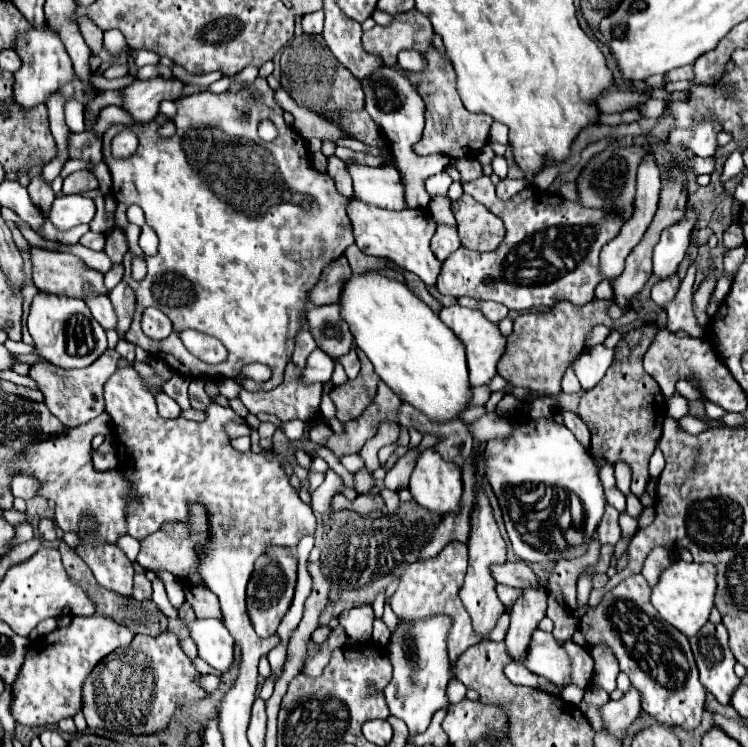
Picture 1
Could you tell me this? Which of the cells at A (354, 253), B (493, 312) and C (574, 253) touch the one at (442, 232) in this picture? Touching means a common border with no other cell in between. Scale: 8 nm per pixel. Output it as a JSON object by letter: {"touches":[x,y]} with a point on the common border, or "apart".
{"A":"apart","B":"apart","C":{"touches":[451,253]}}

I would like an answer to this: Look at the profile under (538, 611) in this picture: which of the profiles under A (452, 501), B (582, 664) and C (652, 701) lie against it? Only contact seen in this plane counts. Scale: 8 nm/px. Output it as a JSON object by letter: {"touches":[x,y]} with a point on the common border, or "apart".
{"A":"apart","B":"apart","C":{"touches":[547,600]}}

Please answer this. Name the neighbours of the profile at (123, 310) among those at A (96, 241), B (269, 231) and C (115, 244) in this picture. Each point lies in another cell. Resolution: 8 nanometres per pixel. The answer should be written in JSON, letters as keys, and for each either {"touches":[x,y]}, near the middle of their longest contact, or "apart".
{"A":"apart","B":{"touches":[135,304]},"C":"apart"}

